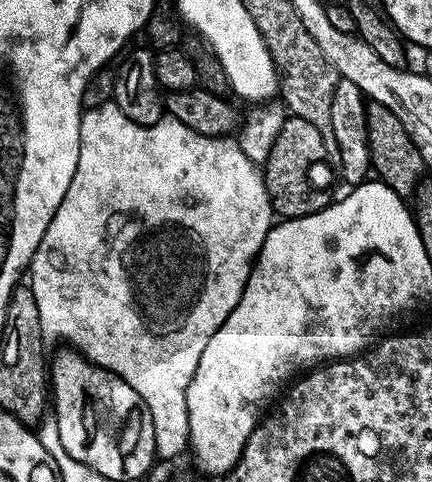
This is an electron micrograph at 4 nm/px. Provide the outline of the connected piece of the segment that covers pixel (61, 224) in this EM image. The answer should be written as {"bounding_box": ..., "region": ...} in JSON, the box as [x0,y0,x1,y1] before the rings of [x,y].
{"bounding_box":[30,103,274,458],"region":[[[115,103],[89,109],[81,116],[78,167],[74,171],[74,179],[70,179],[70,187],[66,187],[66,199],[62,199],[58,211],[54,211],[54,219],[50,219],[50,227],[46,227],[46,235],[42,235],[42,243],[38,243],[34,251],[30,284],[34,299],[38,299],[38,319],[45,339],[52,342],[61,337],[64,343],[75,347],[94,364],[117,373],[122,380],[130,383],[130,387],[134,387],[134,391],[138,391],[138,395],[142,395],[154,423],[157,458],[176,457],[183,449],[185,452],[189,448],[190,419],[186,411],[186,391],[190,387],[190,379],[194,379],[198,359],[202,359],[202,351],[206,351],[210,335],[222,327],[230,311],[234,311],[242,299],[242,291],[252,273],[256,256],[273,224],[274,202],[264,185],[264,174],[248,158],[246,151],[242,151],[239,140],[231,136],[207,137],[192,131],[186,127],[186,123],[171,119],[153,125],[139,125],[131,121]]]}

